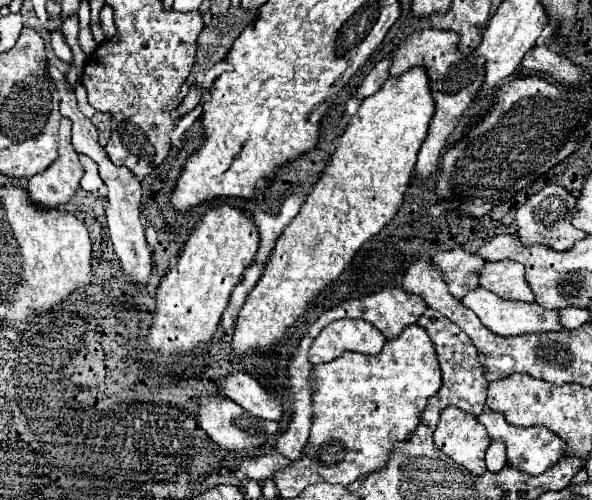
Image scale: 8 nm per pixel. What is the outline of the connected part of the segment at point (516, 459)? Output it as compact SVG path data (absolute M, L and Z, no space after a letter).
M490 412L490 414L480 414L476 416L480 424L486 426L488 436L492 440L500 438L506 444L506 454L508 454L508 464L514 468L520 468L522 472L530 474L530 476L540 476L546 470L550 470L564 454L564 442L550 432L544 426L532 426L532 428L522 428L522 426L514 426L506 420L506 416L500 416L500 412Z

